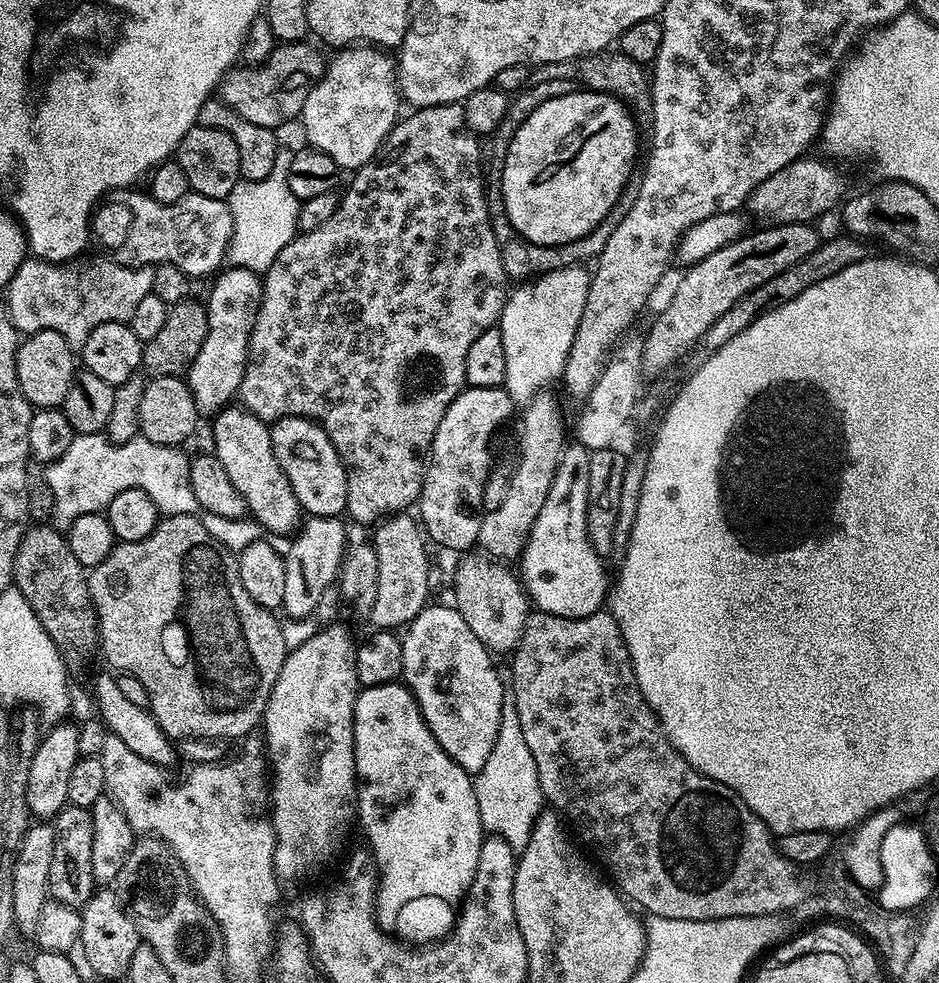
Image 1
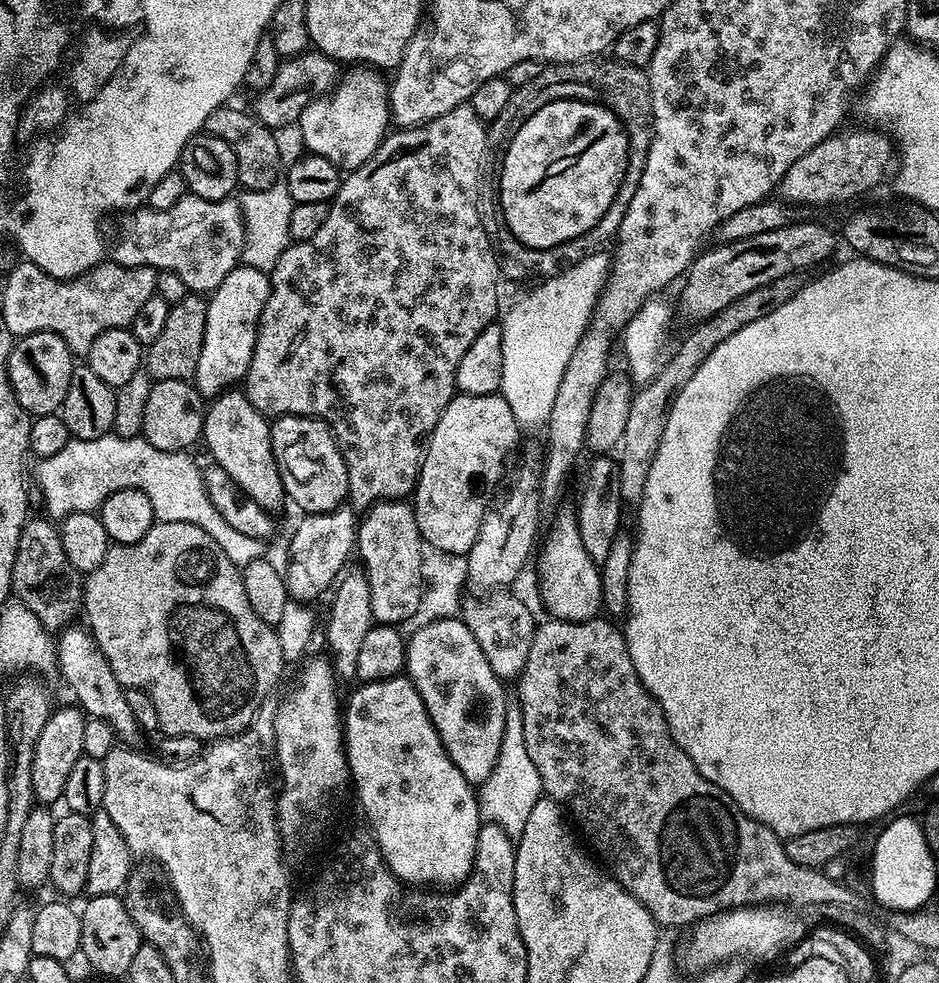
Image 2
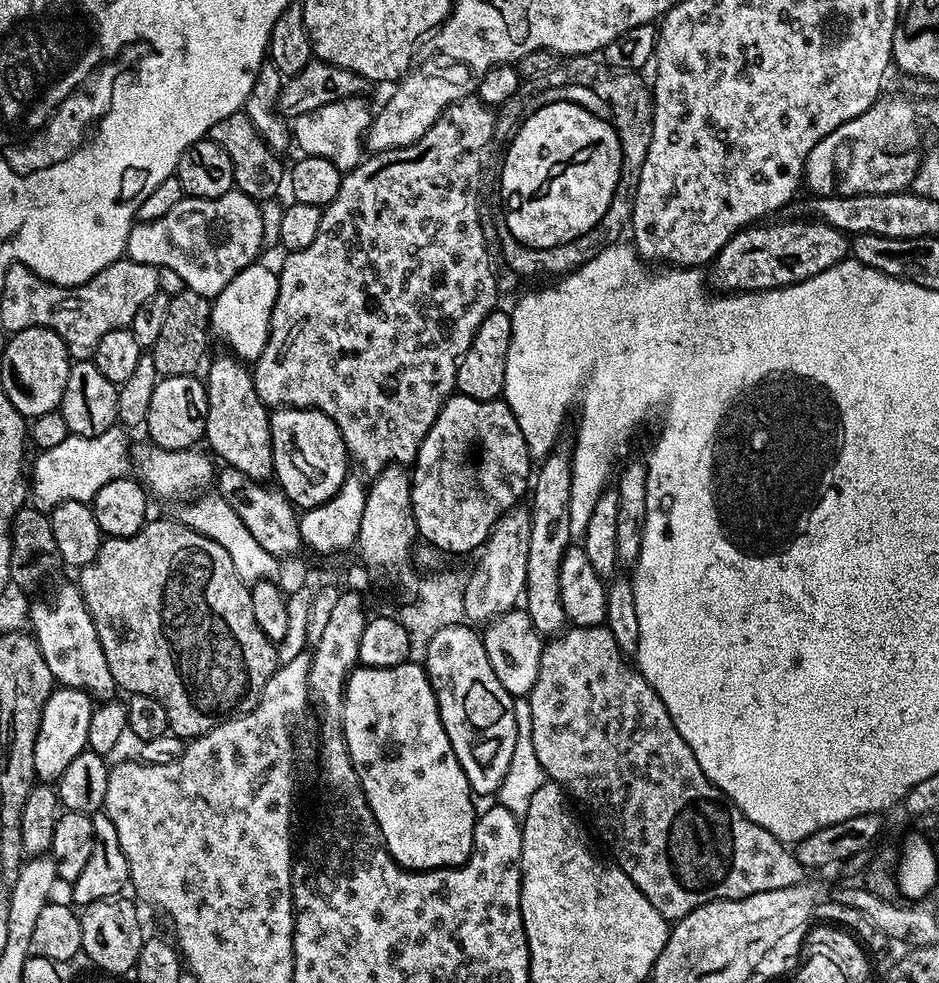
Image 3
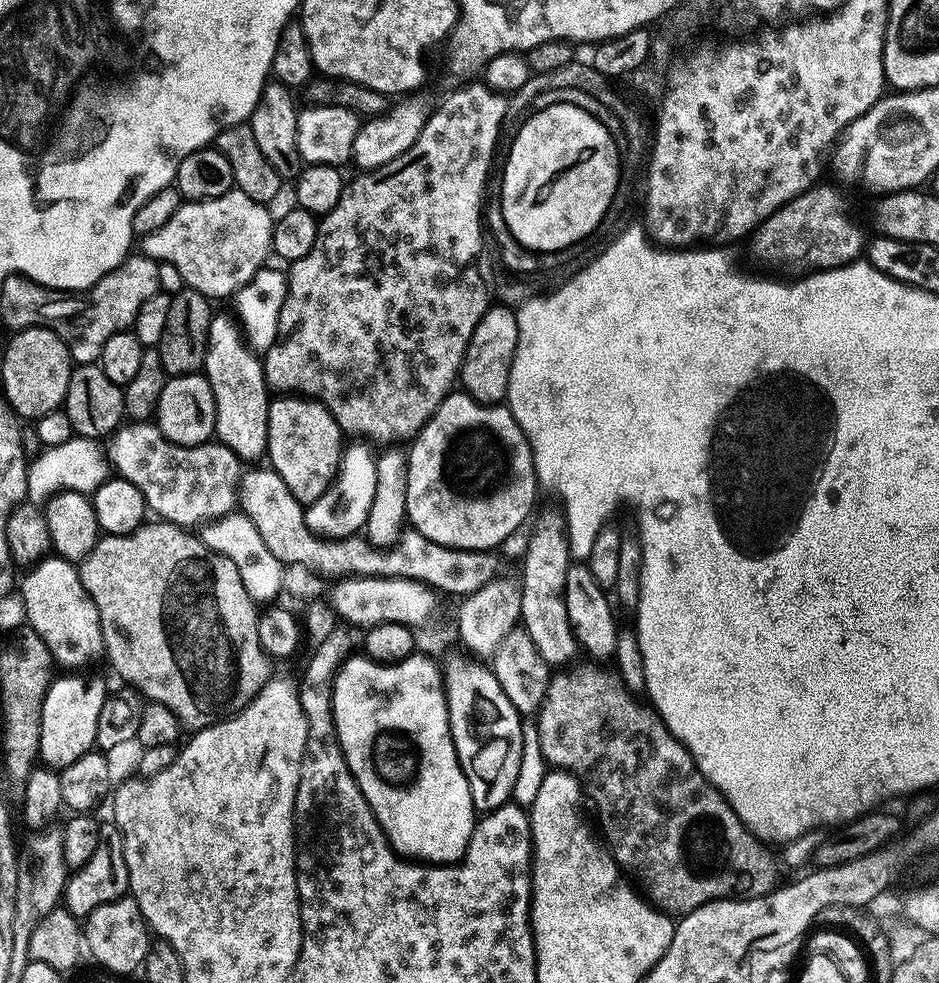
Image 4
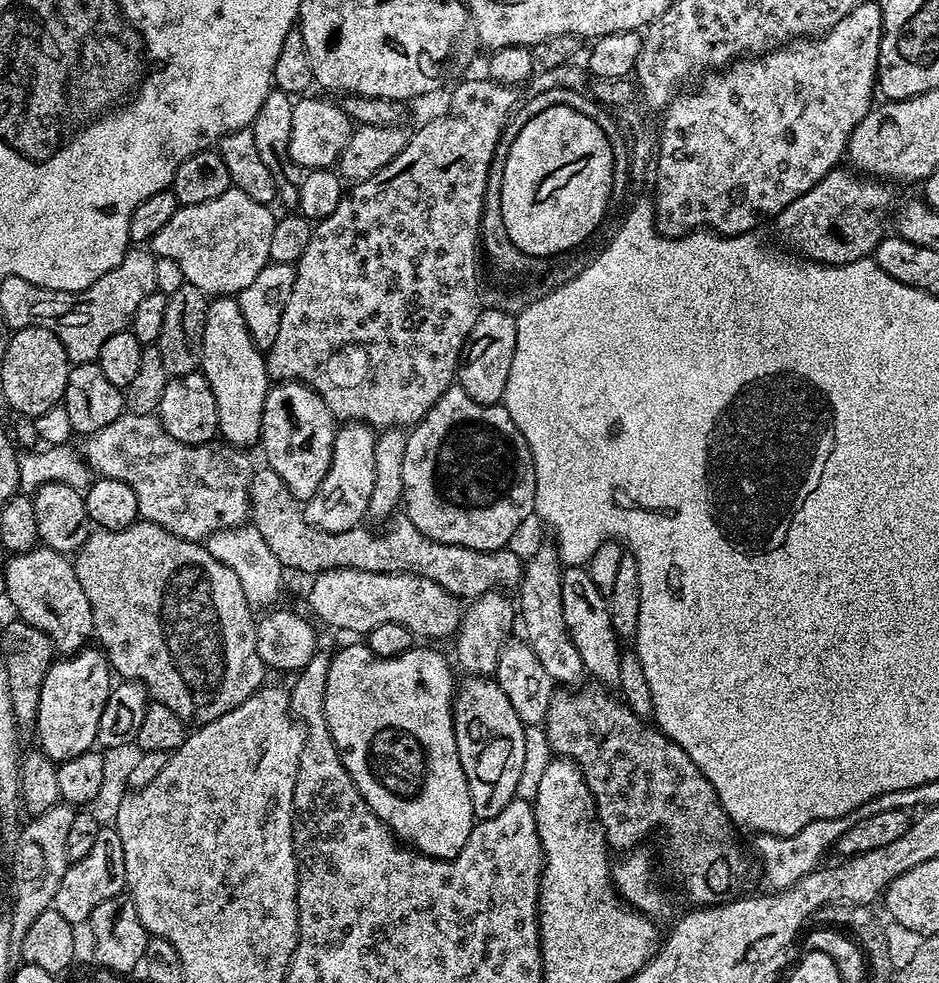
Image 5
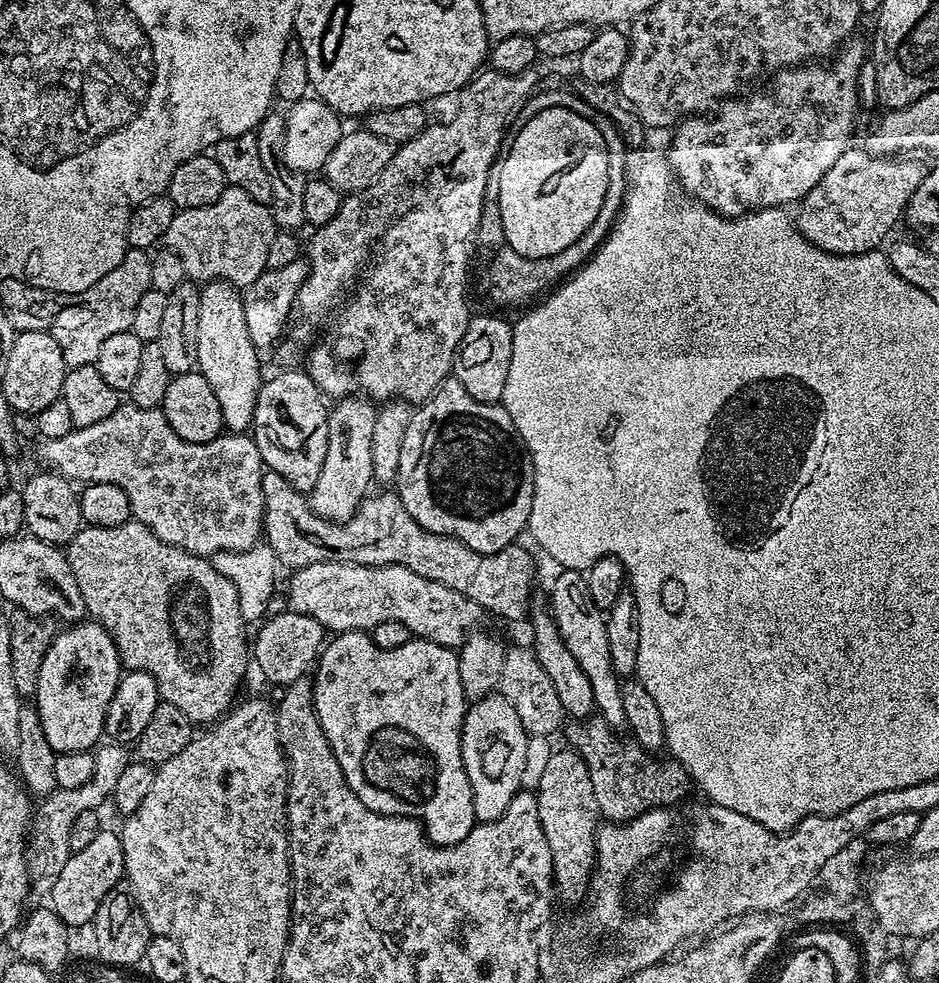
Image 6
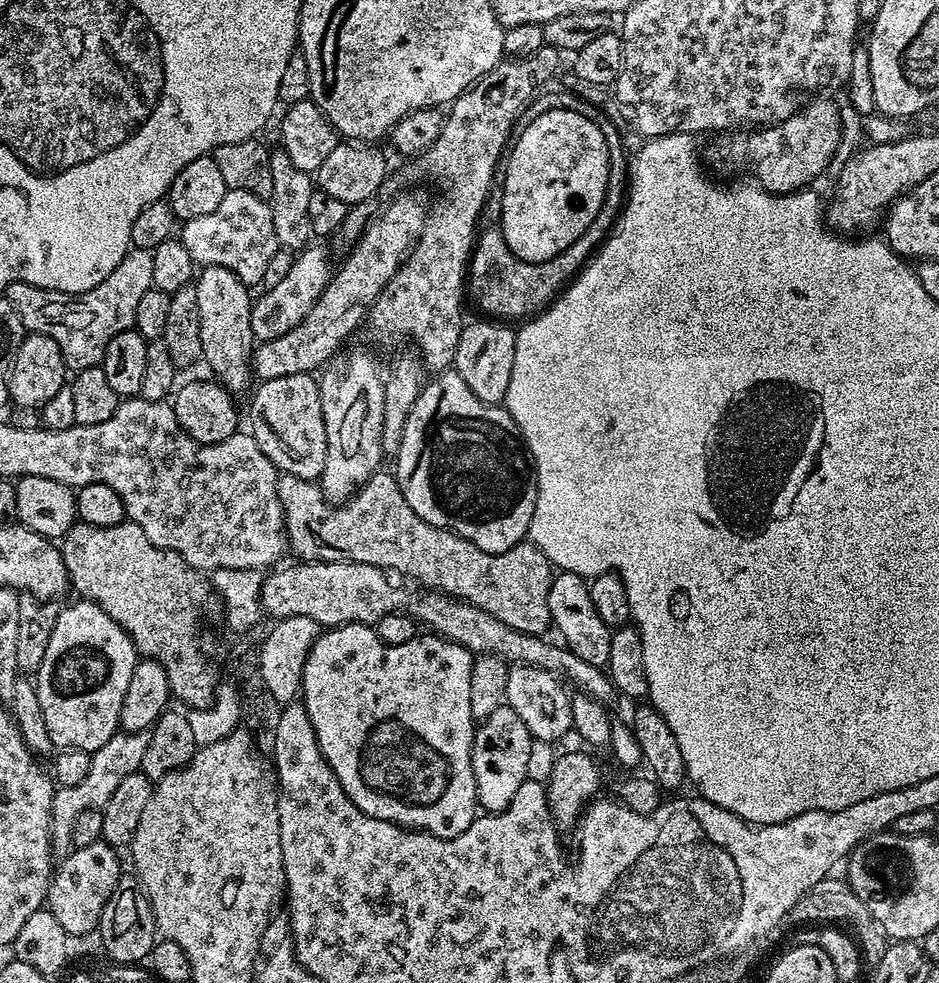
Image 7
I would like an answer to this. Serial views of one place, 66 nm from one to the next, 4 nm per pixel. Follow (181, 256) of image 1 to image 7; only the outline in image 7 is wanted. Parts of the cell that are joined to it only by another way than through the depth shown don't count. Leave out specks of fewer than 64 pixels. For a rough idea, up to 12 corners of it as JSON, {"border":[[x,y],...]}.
{"border":[[229,190],[178,239],[249,286],[278,250],[269,201]]}

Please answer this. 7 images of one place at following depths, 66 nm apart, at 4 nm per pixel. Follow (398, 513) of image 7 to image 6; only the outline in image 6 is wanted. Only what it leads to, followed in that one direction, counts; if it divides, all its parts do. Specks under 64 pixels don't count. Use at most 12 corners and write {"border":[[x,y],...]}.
{"border":[[265,471],[267,547],[288,570],[401,564],[485,613],[529,615],[536,564],[428,532],[392,490],[349,520]]}

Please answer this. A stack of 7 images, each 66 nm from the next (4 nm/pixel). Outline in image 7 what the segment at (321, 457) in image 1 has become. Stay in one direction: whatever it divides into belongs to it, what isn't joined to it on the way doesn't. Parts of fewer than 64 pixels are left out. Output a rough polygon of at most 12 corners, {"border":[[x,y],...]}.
{"border":[[317,377],[255,385],[250,434],[286,476],[319,481],[326,422]]}

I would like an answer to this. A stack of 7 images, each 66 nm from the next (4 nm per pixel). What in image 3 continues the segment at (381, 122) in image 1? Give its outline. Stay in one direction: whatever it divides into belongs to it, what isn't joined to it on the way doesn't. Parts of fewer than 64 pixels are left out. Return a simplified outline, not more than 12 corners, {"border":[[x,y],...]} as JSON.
{"border":[[355,96],[294,120],[303,155],[360,165],[373,109]]}

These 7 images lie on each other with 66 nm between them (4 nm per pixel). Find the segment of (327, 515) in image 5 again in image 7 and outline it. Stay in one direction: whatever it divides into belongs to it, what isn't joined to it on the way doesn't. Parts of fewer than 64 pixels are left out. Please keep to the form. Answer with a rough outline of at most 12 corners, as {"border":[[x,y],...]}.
{"border":[[368,352],[323,369],[326,466],[343,504],[381,467],[384,376]]}

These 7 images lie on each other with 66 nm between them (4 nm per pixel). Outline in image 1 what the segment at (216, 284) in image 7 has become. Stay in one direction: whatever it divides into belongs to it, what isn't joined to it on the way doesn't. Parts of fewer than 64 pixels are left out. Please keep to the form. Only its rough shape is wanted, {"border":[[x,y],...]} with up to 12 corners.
{"border":[[243,406],[217,412],[214,455],[251,519],[284,536],[302,509],[269,425]]}

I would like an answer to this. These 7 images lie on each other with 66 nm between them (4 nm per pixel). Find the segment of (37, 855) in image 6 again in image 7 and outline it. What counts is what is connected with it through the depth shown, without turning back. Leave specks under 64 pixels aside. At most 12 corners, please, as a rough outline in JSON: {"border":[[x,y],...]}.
{"border":[[117,731],[78,786],[52,793],[52,850],[72,851],[74,818],[103,809],[141,771],[148,732]]}

